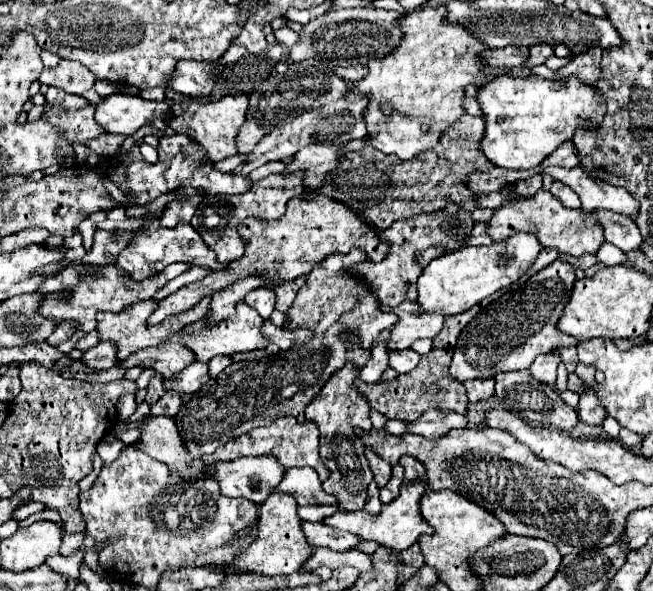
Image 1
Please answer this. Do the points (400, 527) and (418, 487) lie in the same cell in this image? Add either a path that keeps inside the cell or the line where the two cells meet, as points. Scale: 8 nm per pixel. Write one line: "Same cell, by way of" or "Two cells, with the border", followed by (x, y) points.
Same cell, by way of (408, 519)

